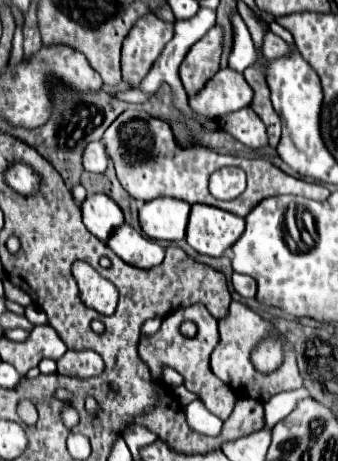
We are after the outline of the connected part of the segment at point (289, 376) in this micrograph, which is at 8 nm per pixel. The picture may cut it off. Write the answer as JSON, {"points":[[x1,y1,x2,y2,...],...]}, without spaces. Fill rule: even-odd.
{"points":[[232,302,230,304,230,310,226,314,226,318,220,318,218,320,218,328,220,328,220,340,212,352,212,358,210,358,210,366,212,366,212,372,226,384,230,386,238,396,250,396,254,400,270,400,274,394,282,392,282,390,296,390,298,386,302,386,302,378,298,374,298,366,296,366,296,356,294,356,294,350,292,350,292,344,286,342,278,330,272,326,272,322,260,318,256,312,252,312,250,308,246,308,244,304,240,302],[266,336,278,336,284,346,286,346,286,358,284,358,284,364,272,372,272,374,260,374,252,362,250,362,250,352,252,348]]}

